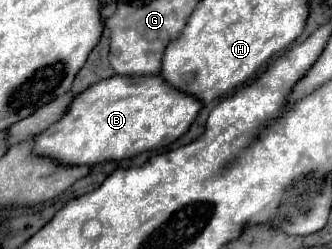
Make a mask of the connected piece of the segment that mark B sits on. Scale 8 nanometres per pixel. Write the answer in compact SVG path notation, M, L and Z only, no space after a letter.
M114 75L90 85L70 103L70 111L34 137L38 155L54 155L62 163L98 165L104 161L132 159L144 151L162 149L182 137L200 113L196 97L176 91L160 75L122 77Z

